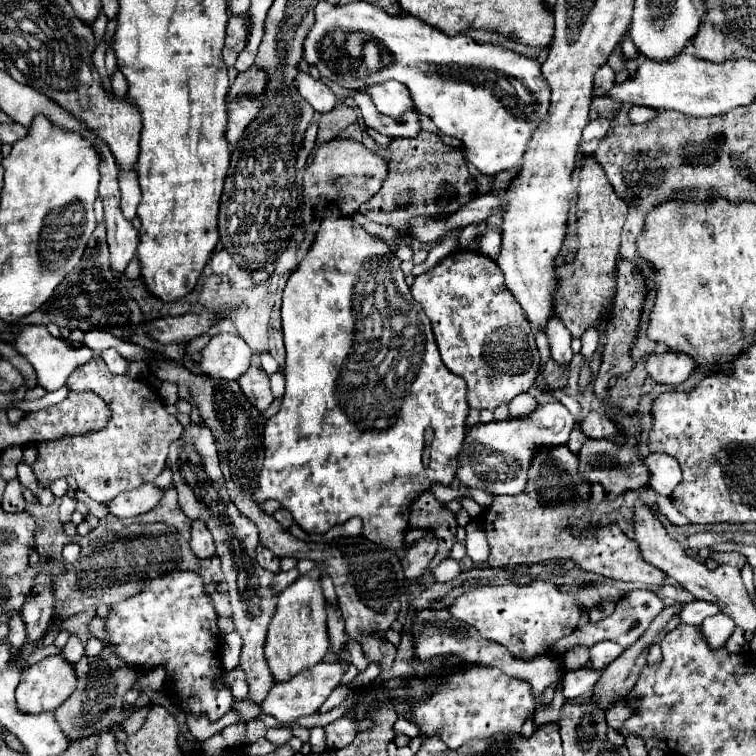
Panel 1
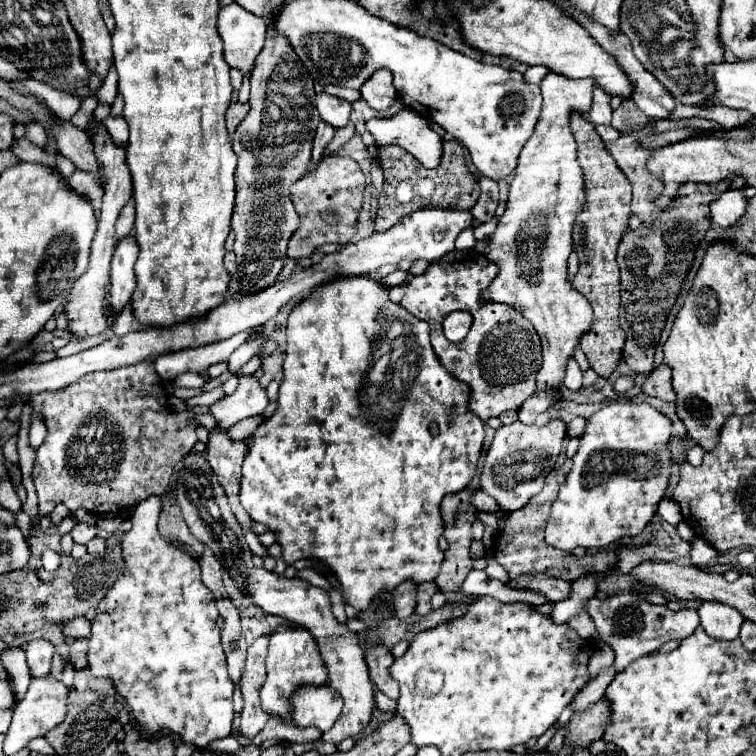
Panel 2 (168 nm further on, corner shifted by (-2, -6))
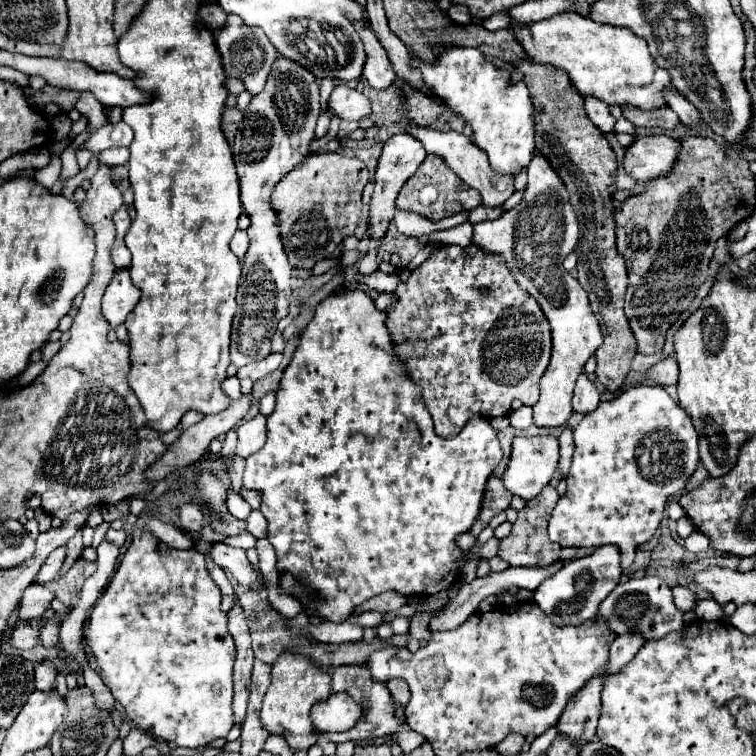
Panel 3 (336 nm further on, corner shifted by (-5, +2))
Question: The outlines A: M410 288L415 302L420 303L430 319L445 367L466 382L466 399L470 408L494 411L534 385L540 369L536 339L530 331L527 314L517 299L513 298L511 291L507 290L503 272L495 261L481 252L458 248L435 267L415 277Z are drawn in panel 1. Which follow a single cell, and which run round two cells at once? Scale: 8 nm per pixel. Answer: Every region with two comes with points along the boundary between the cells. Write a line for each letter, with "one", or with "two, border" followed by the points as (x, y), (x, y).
A: one

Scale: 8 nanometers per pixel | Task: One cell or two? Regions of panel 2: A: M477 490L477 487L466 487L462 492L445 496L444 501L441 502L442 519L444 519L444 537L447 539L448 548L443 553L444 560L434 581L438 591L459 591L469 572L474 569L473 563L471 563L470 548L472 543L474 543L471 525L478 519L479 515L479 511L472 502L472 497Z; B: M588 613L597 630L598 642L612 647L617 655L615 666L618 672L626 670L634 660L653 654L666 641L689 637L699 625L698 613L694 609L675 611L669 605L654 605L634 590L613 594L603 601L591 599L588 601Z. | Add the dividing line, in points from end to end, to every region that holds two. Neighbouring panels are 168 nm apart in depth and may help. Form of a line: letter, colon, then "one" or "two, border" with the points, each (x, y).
A: one
B: one

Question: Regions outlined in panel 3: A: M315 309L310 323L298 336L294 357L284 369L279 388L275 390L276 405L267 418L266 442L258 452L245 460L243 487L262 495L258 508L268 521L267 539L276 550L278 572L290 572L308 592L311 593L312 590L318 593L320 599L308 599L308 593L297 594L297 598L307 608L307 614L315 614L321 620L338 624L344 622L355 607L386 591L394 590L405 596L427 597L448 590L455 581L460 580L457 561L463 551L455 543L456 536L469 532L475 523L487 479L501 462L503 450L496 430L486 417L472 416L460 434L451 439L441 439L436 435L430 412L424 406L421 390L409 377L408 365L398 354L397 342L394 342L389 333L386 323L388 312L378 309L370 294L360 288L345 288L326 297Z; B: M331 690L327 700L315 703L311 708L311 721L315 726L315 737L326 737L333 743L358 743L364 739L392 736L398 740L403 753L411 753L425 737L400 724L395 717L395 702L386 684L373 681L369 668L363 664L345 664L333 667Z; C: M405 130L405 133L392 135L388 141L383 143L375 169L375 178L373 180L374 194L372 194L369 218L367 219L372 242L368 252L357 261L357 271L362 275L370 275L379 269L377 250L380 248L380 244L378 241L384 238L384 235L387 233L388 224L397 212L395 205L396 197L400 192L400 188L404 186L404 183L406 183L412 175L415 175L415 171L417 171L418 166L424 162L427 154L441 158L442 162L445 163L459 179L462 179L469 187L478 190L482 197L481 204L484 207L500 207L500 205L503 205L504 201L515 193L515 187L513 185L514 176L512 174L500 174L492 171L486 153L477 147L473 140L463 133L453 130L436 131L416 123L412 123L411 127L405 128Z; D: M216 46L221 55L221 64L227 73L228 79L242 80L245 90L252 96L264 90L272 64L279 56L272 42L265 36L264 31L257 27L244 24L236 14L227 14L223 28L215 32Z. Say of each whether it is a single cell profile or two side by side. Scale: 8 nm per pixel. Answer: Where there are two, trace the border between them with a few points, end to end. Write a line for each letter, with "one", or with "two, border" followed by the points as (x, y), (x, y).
A: one
B: two, border (333, 692), (346, 692), (361, 707), (362, 714), (346, 730), (329, 733), (315, 730)
C: two, border (405, 133), (413, 136), (427, 153)
D: one

